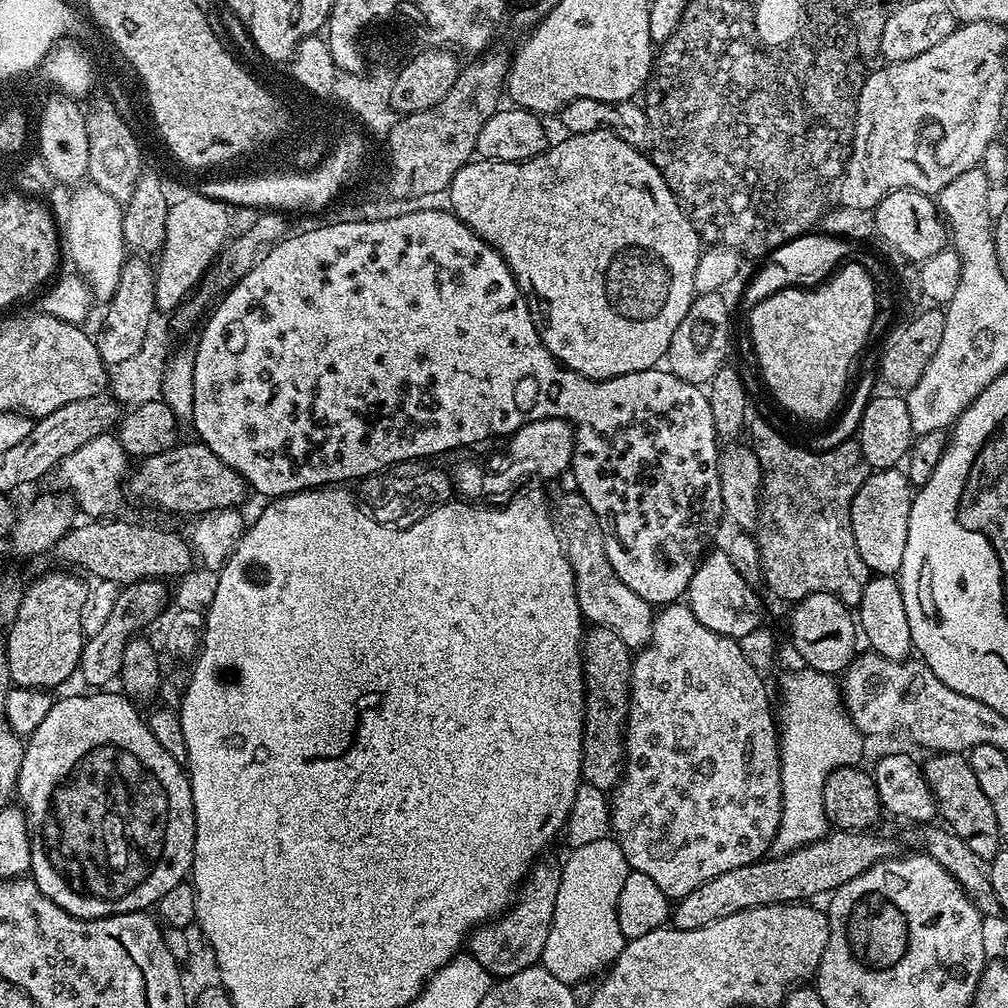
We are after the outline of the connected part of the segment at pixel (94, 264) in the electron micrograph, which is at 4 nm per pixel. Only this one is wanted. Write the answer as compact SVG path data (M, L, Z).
M90 182L79 185L68 204L66 222L62 224L64 248L74 264L73 269L83 277L93 299L106 304L113 298L126 259L123 236L123 205L104 190Z

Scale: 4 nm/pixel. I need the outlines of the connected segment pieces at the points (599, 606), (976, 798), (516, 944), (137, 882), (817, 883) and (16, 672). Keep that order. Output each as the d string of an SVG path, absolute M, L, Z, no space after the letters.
M569 490L557 504L555 501L554 519L564 542L564 552L574 570L576 597L585 621L592 626L614 630L614 634L618 634L628 648L643 648L652 633L653 605L638 598L638 594L634 594L634 590L630 590L630 586L626 586L626 582L614 574L614 566L610 566L610 558L606 558L602 526L598 526L598 518L594 510L590 510L590 502L586 502L579 492Z
M937 752L929 755L928 761L923 761L924 777L936 799L936 811L939 819L953 834L970 846L970 850L983 862L991 861L997 852L1001 851L1000 835L998 834L998 818L994 814L994 806L990 806L990 798L982 794L982 786L978 786L978 778L974 778L974 770L970 770L967 755L959 752Z
M548 858L533 864L511 907L495 920L472 929L466 941L467 951L488 971L489 977L518 974L518 970L535 968L541 963L540 955L546 946L546 938L550 938L550 926L554 922L560 870L561 865L551 864Z
M92 690L89 696L68 696L65 700L57 699L54 707L43 718L41 725L27 737L24 746L22 766L18 770L15 795L20 796L19 803L28 817L28 826L32 837L32 867L30 878L62 910L71 916L80 916L83 920L93 920L114 914L127 912L143 912L156 906L164 895L179 884L189 879L192 871L192 855L194 854L194 802L192 787L188 781L187 771L181 761L175 760L162 748L161 743L154 738L148 728L148 721L142 715L135 703L119 691Z
M843 830L829 831L821 840L796 848L792 852L773 855L771 858L755 860L753 864L738 866L738 870L726 870L726 874L718 874L718 878L710 878L710 882L702 882L698 890L690 890L682 899L675 901L671 909L671 927L682 930L698 930L698 926L710 926L718 918L730 918L730 914L738 914L747 908L757 908L767 904L790 904L793 902L808 902L811 896L831 894L842 887L850 878L858 878L870 866L880 860L891 860L897 855L898 849L894 841L886 836L868 836L867 831L846 832Z
M60 571L64 572L48 572L45 576L38 577L32 585L29 583L25 587L17 617L6 628L8 669L12 675L12 684L17 688L53 690L59 684L66 683L71 676L75 677L80 667L80 655L86 639L82 630L81 611L85 605L88 584L80 581L81 577L75 571Z

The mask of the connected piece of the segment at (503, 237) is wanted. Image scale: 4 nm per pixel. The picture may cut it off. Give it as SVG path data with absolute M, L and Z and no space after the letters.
M606 130L578 132L565 135L563 138L565 140L560 140L557 144L555 141L542 155L529 160L518 162L498 162L479 158L469 160L456 171L454 178L448 183L447 207L461 222L470 226L474 234L478 234L487 244L500 251L506 266L510 266L518 290L528 303L528 309L534 318L534 326L546 350L550 350L550 354L558 363L579 376L586 376L594 381L609 380L622 374L634 374L657 367L668 355L670 338L674 338L678 322L686 318L686 310L690 310L692 301L698 295L694 286L694 274L698 270L702 251L700 236L688 221L688 215L681 210L676 195L670 190L656 165L641 149L622 142L622 138Z

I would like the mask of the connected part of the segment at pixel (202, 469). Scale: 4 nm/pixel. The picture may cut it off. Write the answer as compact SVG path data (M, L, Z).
M199 442L177 443L175 448L145 456L137 464L140 465L131 469L126 480L127 495L144 504L153 504L164 512L181 512L184 516L195 517L197 514L217 512L220 508L239 509L240 503L250 496L250 489L242 477L226 466L214 450Z

